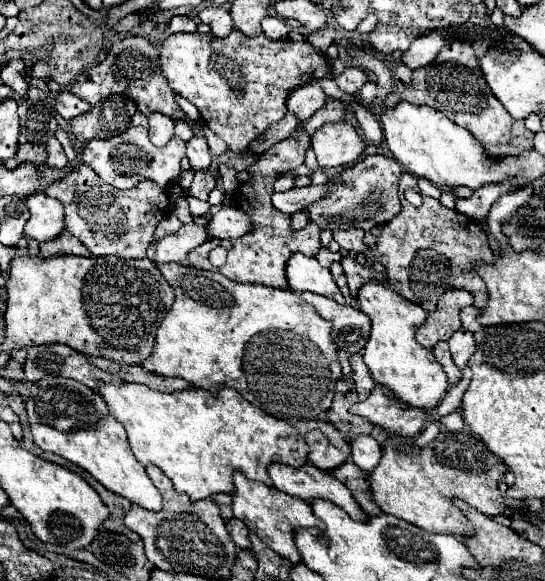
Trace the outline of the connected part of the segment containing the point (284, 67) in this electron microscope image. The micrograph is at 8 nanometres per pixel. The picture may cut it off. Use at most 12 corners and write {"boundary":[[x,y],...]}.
{"boundary":[[173,34],[171,88],[233,154],[331,74],[309,42]]}

